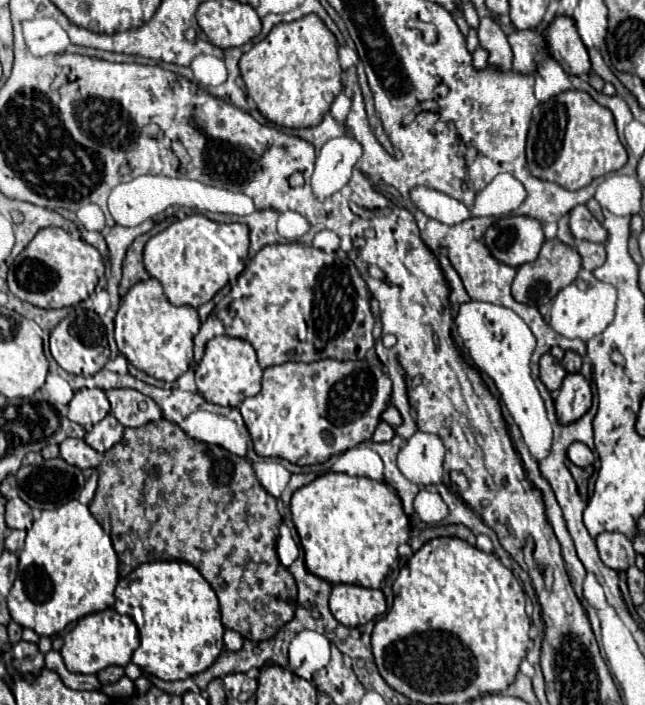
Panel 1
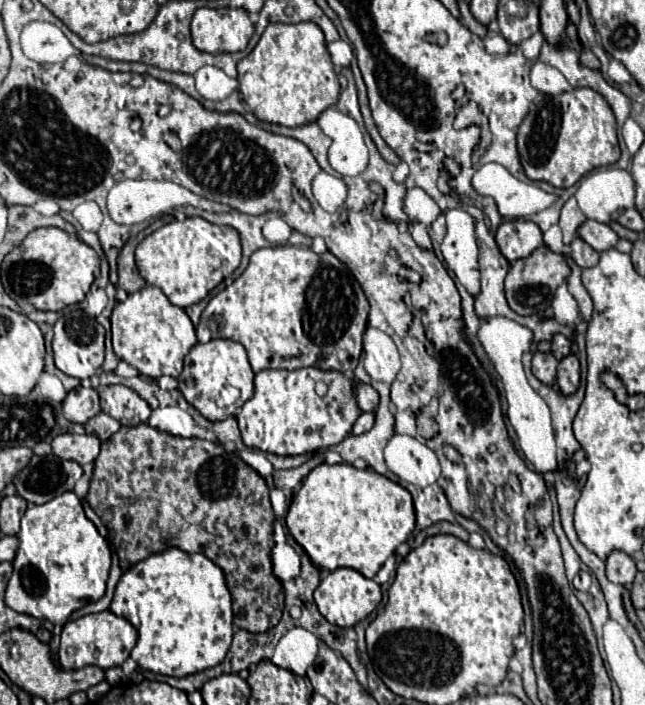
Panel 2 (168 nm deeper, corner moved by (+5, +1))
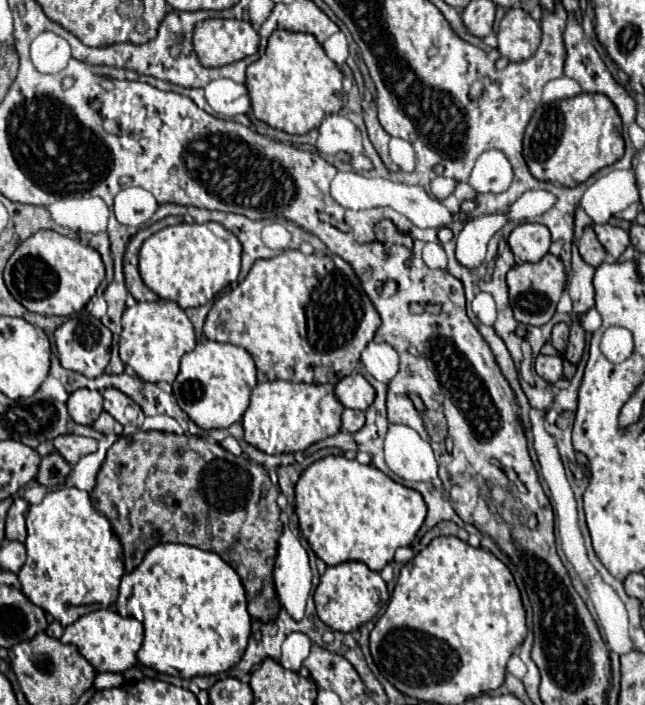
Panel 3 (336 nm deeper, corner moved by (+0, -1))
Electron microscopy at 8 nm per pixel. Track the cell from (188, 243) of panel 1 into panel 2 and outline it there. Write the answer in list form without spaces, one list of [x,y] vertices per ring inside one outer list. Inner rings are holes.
[[[187,217],[185,221],[171,221],[147,235],[135,251],[135,261],[141,277],[159,287],[167,299],[185,309],[199,303],[225,277],[231,277],[241,263],[239,233],[233,227],[219,227],[203,217]]]

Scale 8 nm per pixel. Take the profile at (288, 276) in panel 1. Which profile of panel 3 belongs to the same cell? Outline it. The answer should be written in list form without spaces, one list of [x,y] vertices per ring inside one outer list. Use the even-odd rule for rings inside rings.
[[[284,251],[272,259],[260,259],[252,265],[248,277],[230,293],[214,301],[206,317],[203,334],[212,341],[226,341],[244,347],[258,369],[258,381],[292,381],[314,385],[336,385],[360,363],[360,355],[374,339],[380,327],[380,315],[364,293],[352,267],[338,255],[304,255],[302,251]]]

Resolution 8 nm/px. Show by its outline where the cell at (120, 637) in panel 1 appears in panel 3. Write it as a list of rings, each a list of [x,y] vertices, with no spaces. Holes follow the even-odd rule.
[[[98,609],[98,611],[92,611],[88,615],[82,615],[78,621],[68,625],[64,629],[64,635],[60,637],[62,643],[76,645],[80,655],[98,673],[104,673],[104,671],[122,673],[130,667],[134,667],[138,663],[136,653],[142,645],[142,639],[144,639],[144,627],[140,621],[136,621],[134,617],[122,617],[110,609]]]

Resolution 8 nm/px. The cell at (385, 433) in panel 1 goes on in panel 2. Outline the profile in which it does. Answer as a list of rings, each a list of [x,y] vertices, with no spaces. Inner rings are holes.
[[[363,413],[353,427],[353,435],[361,435],[361,433],[369,431],[373,425],[375,425],[375,415],[373,413]]]

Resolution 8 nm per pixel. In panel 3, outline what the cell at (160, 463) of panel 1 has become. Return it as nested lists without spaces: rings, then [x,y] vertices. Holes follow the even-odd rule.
[[[136,431],[132,437],[120,437],[108,449],[106,461],[98,473],[98,483],[90,493],[92,505],[110,519],[114,533],[124,545],[128,573],[140,565],[144,553],[150,547],[154,547],[168,531],[174,529],[174,543],[186,543],[214,551],[236,569],[248,595],[248,611],[254,619],[260,621],[272,621],[280,611],[272,581],[274,557],[282,533],[280,507],[276,505],[276,497],[278,489],[272,485],[262,465],[228,453],[216,441],[208,439],[206,445],[206,439],[202,437],[172,435],[160,431]]]

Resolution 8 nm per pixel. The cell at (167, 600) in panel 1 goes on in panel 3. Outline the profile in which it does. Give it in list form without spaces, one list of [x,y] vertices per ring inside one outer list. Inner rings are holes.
[[[160,543],[148,549],[142,563],[132,572],[124,574],[116,600],[120,615],[134,617],[144,626],[144,643],[138,651],[138,661],[154,671],[184,679],[216,675],[228,671],[240,661],[252,627],[252,617],[246,605],[248,601],[238,573],[218,553],[180,543]]]

